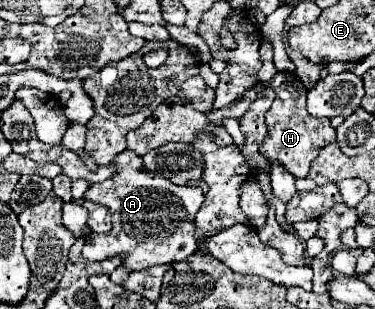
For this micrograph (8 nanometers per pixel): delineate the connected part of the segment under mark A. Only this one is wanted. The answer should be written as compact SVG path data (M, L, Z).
M129 149L113 159L115 175L103 183L91 183L85 199L105 205L113 215L113 229L109 233L91 233L85 237L83 257L89 261L103 261L105 257L125 253L123 267L127 271L141 271L153 265L177 263L197 251L193 241L195 213L201 209L205 195L199 187L181 187L169 179L137 171L137 153Z

